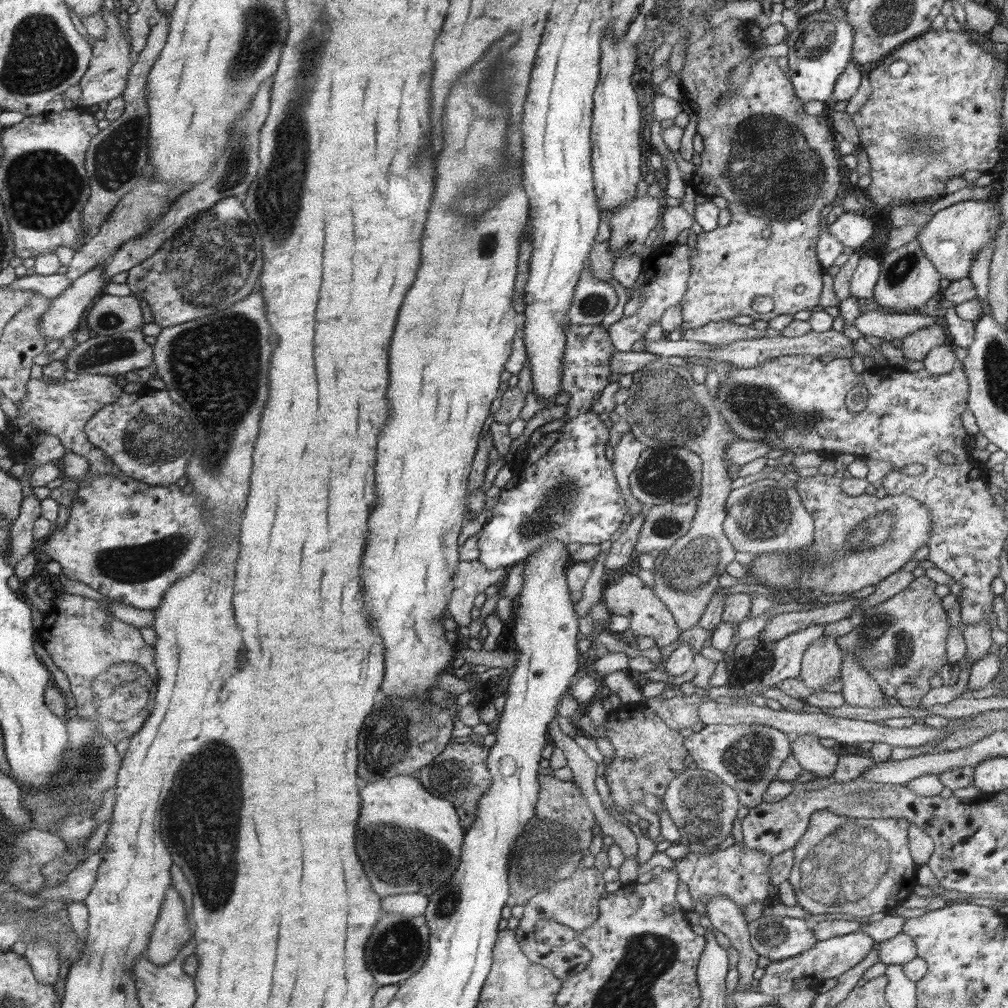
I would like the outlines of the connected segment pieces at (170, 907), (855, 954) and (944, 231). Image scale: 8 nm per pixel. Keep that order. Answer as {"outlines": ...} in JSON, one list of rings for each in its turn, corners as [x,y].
{"outlines":[[[[172,885],[166,894],[145,957],[155,964],[168,964],[174,960],[192,936],[192,922],[187,920],[184,901]]],[[[860,931],[854,934],[845,934],[829,938],[828,940],[816,941],[816,944],[792,958],[771,961],[764,968],[764,976],[758,984],[758,990],[766,996],[783,997],[784,994],[802,990],[803,988],[818,989],[822,984],[832,978],[838,978],[854,969],[875,948],[876,943],[871,936]]],[[[997,199],[964,200],[937,211],[915,240],[942,279],[962,280],[970,276],[972,264],[984,246],[996,248],[996,232],[1000,230],[1001,222],[1002,208]]]]}

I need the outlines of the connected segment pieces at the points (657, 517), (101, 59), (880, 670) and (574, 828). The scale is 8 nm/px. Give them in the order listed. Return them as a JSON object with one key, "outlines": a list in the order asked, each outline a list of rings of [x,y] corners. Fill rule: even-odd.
{"outlines":[[[[699,498],[686,503],[668,502],[646,510],[635,549],[638,554],[656,554],[672,548],[694,524]]],[[[100,10],[100,15],[106,23],[106,34],[104,38],[95,39],[92,45],[94,56],[91,60],[91,68],[83,74],[83,80],[80,81],[82,94],[77,103],[78,107],[88,108],[93,104],[109,102],[118,96],[123,96],[124,89],[127,88],[127,78],[131,72],[130,46],[128,46],[128,40],[124,38],[124,30],[118,24],[118,18],[108,10]]],[[[926,575],[916,577],[904,590],[884,602],[863,612],[863,620],[846,636],[838,637],[837,642],[843,652],[853,652],[862,668],[868,670],[872,678],[879,684],[885,696],[896,698],[900,705],[918,707],[930,687],[931,676],[939,674],[943,666],[948,664],[946,657],[946,638],[951,628],[946,611],[941,605],[941,598],[934,593],[937,584]]],[[[540,774],[539,797],[535,804],[535,815],[528,822],[526,832],[515,841],[515,849],[509,862],[511,896],[507,898],[510,907],[526,905],[527,902],[557,880],[570,878],[581,866],[584,855],[596,846],[596,830],[600,830],[599,818],[591,809],[583,790],[576,782],[564,782],[560,774]]]]}

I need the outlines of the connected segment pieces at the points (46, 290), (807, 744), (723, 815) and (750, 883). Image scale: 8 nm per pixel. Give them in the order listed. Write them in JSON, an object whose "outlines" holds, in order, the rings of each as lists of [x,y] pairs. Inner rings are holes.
{"outlines":[[[[30,272],[4,288],[10,288],[10,290],[30,290],[30,292],[35,292],[52,300],[58,298],[71,285],[72,281],[62,274],[40,276]]],[[[798,735],[791,739],[791,750],[804,773],[812,778],[834,775],[839,756],[833,750],[824,748],[820,738],[814,735]]],[[[687,768],[683,774],[668,786],[665,796],[661,798],[670,814],[672,822],[680,831],[680,845],[699,844],[702,846],[720,845],[731,836],[736,813],[741,807],[737,792],[724,785],[718,776],[698,769]]],[[[735,843],[726,850],[718,850],[713,853],[700,853],[684,855],[675,860],[673,871],[679,874],[680,882],[688,884],[688,890],[695,904],[702,902],[707,904],[715,896],[725,896],[733,900],[740,910],[744,910],[748,904],[753,902],[771,901],[770,885],[772,855],[752,850],[745,844]]]]}

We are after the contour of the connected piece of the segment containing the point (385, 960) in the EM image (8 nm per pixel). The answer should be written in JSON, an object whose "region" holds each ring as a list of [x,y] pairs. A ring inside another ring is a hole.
{"region":[[[387,912],[366,942],[366,968],[375,976],[380,987],[400,984],[423,969],[429,956],[429,949],[430,930],[424,915],[406,918],[401,914]]]}

